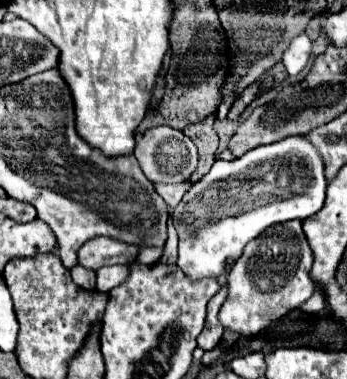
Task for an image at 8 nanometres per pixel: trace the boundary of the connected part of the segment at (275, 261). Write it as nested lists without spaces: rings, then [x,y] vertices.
[[[299,220],[269,226],[263,234],[259,234],[259,238],[245,246],[241,258],[231,266],[227,274],[229,294],[221,306],[219,320],[225,328],[231,328],[247,338],[255,336],[267,328],[267,324],[311,298],[315,292],[315,284],[309,276],[311,266],[313,256]]]

